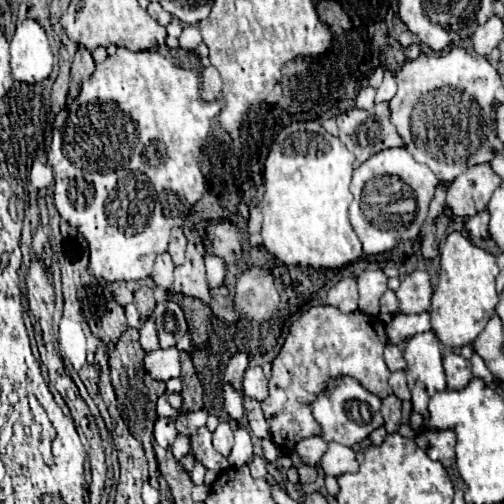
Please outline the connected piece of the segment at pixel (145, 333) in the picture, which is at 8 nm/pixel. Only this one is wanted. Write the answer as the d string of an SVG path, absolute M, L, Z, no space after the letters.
M150 316L150 318L142 324L142 328L140 328L140 342L142 342L142 348L144 348L146 352L160 348L160 346L158 346L158 336L156 336L156 326L154 326L152 316Z

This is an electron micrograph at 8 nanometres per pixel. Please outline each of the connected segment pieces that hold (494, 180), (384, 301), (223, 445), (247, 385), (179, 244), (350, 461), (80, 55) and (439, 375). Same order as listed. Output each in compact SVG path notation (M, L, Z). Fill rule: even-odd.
M490 164L472 166L448 186L446 208L452 212L452 218L474 216L478 210L486 210L498 184L500 178L492 172Z
M386 290L384 296L380 298L380 312L384 314L396 314L400 308L400 302L392 290Z
M220 422L218 428L212 432L212 444L216 448L216 452L220 452L222 456L228 456L234 444L234 434L232 428L228 426L228 422Z
M250 366L244 374L244 394L262 402L268 396L268 380L260 366Z
M174 228L168 252L170 252L170 256L172 256L176 266L184 264L184 250L186 250L186 236L184 236L184 232L180 228Z
M330 442L328 444L328 450L326 454L322 456L320 460L320 466L326 474L338 478L340 474L346 474L346 472L356 472L358 470L358 462L356 462L356 454L352 448L348 446L342 446L342 444L336 444L336 442Z
M78 46L78 52L74 56L74 62L72 62L72 78L70 78L70 92L74 94L80 84L94 72L94 58L92 58L92 52L84 46Z
M422 332L406 340L404 360L408 388L412 392L412 406L422 416L428 416L430 394L446 388L440 342L434 332Z

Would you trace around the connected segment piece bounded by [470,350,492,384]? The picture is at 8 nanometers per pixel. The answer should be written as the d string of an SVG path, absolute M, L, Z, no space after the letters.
M474 350L474 354L472 354L472 358L470 358L470 364L472 364L472 374L474 374L474 376L480 376L484 382L492 384L492 374L488 372L484 360L476 354L476 350Z

